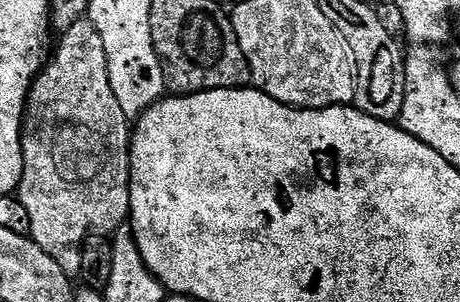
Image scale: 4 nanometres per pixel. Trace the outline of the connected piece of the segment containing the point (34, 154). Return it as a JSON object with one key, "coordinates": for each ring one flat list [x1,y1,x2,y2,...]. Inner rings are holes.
{"coordinates":[[88,19,76,23,60,37,48,64,38,74,26,100,26,116,22,122,22,154,24,171,16,196,28,210,32,222,30,237,70,278,80,274,82,245,91,233,114,235,130,216,130,138,131,118,124,115,108,79,108,55,104,55,104,39]]}

